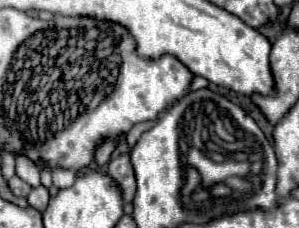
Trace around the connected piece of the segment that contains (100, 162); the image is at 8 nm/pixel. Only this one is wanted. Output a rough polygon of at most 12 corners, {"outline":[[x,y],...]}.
{"outline":[[110,138],[96,151],[97,166],[109,162],[119,142]]}

